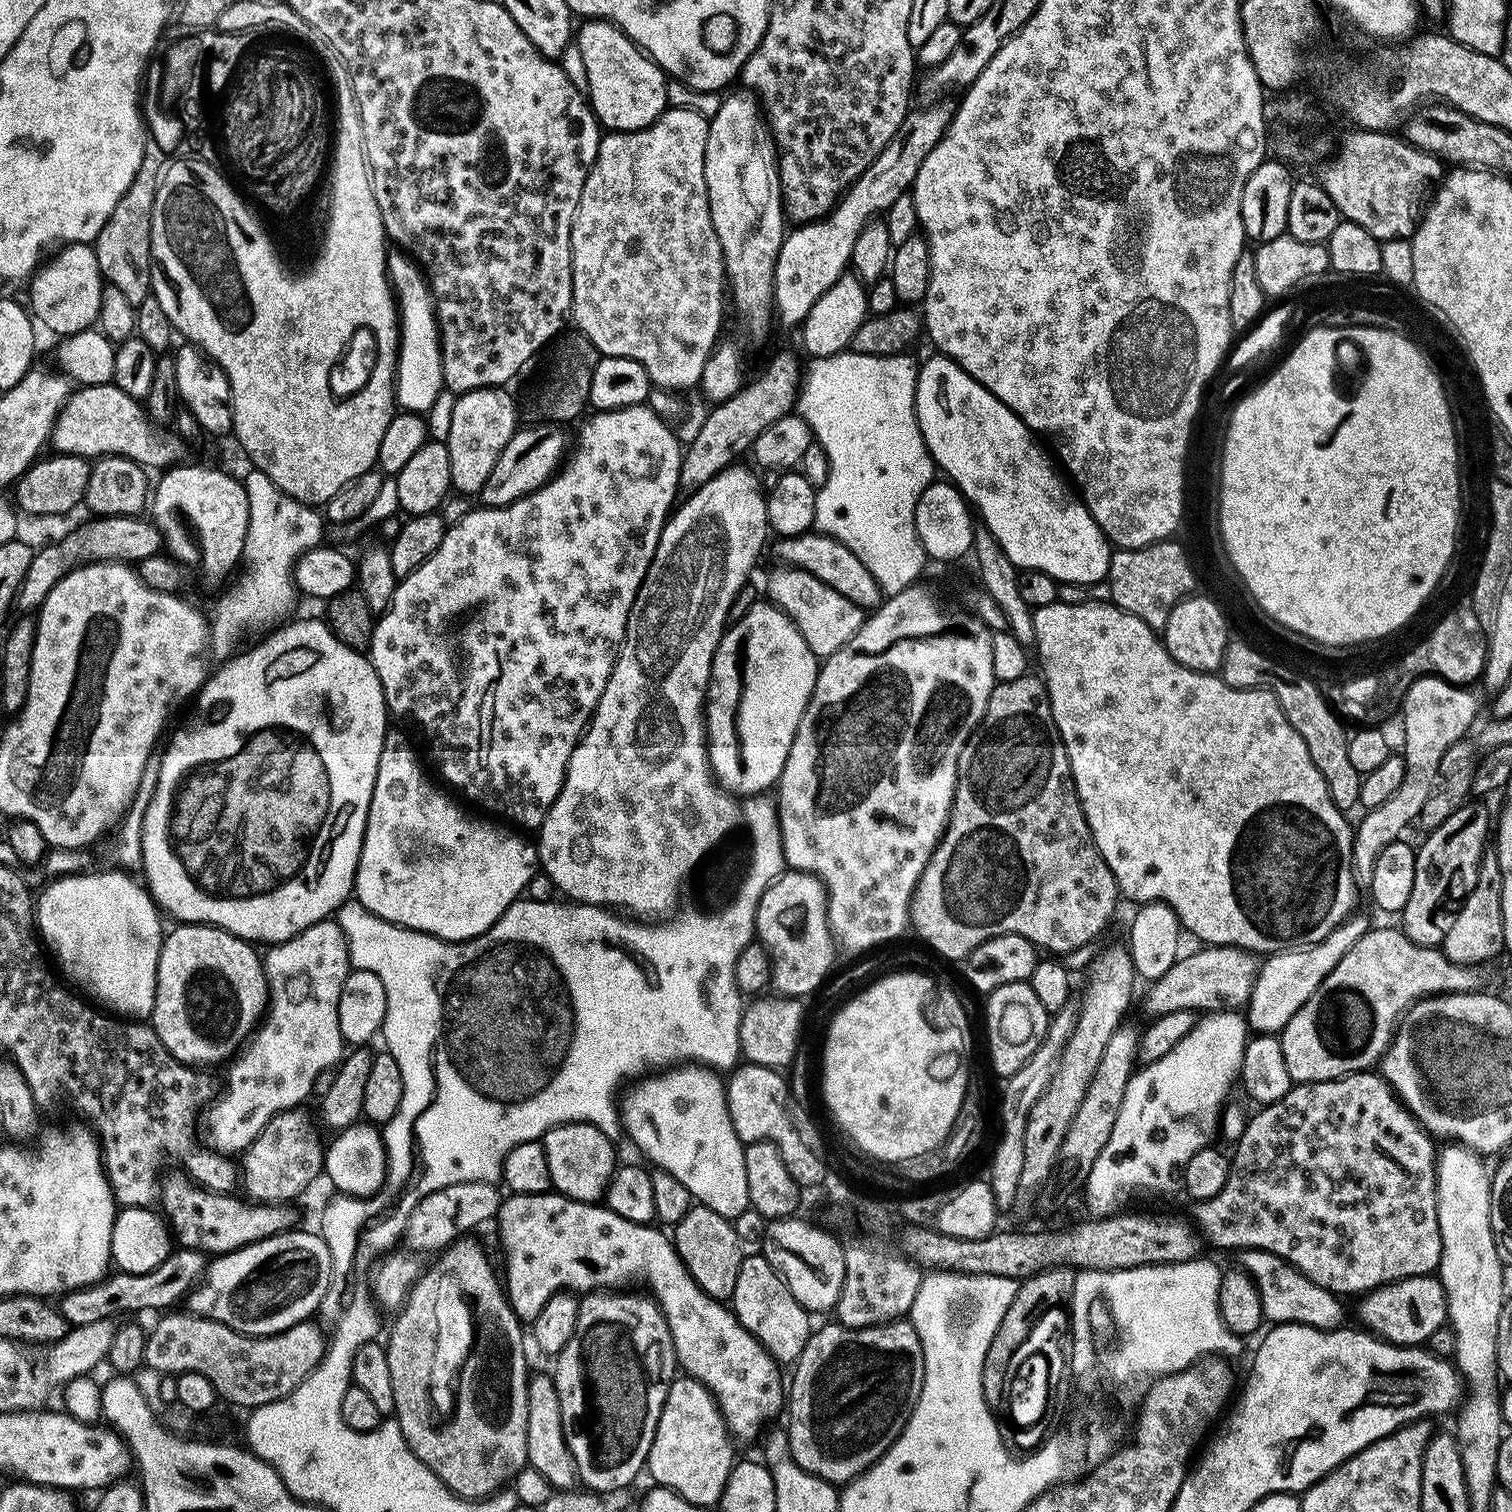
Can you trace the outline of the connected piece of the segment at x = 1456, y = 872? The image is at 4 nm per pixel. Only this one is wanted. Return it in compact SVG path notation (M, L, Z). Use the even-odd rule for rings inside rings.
M1465 803L1424 837L1424 845L1417 847L1414 862L1414 886L1403 911L1399 913L1399 927L1418 946L1434 948L1443 945L1446 930L1454 926L1460 905L1474 890L1478 870L1490 844L1492 825L1483 803ZM1488 844L1488 845L1487 845Z

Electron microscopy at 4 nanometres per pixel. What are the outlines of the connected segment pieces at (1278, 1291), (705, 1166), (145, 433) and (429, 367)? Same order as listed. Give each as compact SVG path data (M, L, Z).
M1245 1248L1239 1253L1239 1256L1239 1267L1243 1268L1258 1286L1265 1321L1271 1322L1273 1325L1309 1324L1312 1328L1325 1330L1331 1330L1341 1323L1341 1301L1336 1293L1327 1292L1325 1288L1303 1276L1293 1264L1289 1264L1278 1254L1270 1254L1266 1250L1257 1248Z
M695 1062L669 1067L659 1074L649 1075L633 1083L636 1085L625 1094L620 1112L624 1115L624 1126L629 1138L640 1147L646 1159L653 1160L663 1171L674 1174L674 1178L678 1178L678 1182L690 1190L693 1201L723 1216L737 1218L750 1208L744 1161L746 1144L735 1133L732 1125L725 1081L716 1076L719 1075L713 1069Z
M111 382L102 385L80 386L73 391L58 414L56 425L52 428L50 444L51 447L56 447L53 449L61 456L83 456L85 458L125 456L131 460L137 460L145 470L153 470L152 468L167 470L179 465L185 459L186 441L175 430L164 431L168 430L161 430L153 421L149 420L141 401L130 398L130 394L126 394L115 382Z
M392 250L388 253L388 278L391 281L392 291L395 295L399 319L399 352L396 355L395 403L405 412L427 414L431 410L431 407L434 406L435 399L438 398L439 392L445 389L444 375L442 374L442 354L440 353L440 327L436 325L436 307L432 304L432 291L428 289L428 281L416 262L400 250Z

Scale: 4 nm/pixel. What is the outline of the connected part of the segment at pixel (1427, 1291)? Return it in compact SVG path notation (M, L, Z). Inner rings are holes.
M1435 1275L1411 1276L1383 1284L1373 1292L1359 1297L1360 1320L1367 1331L1389 1344L1420 1346L1439 1328L1445 1327L1448 1318L1448 1296Z

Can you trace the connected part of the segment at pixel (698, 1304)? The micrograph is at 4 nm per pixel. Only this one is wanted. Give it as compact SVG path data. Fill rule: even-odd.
M555 1190L547 1192L539 1192L538 1194L508 1194L503 1197L500 1212L497 1213L494 1224L500 1227L500 1240L504 1243L504 1264L508 1267L508 1282L506 1280L506 1295L510 1301L514 1314L521 1322L531 1322L538 1318L538 1314L542 1310L542 1306L546 1306L546 1302L550 1302L550 1298L557 1292L569 1291L573 1294L587 1294L597 1290L620 1290L625 1286L632 1286L635 1280L641 1280L642 1283L648 1284L647 1291L651 1293L657 1304L660 1305L660 1311L664 1313L666 1322L670 1326L670 1334L674 1342L674 1350L676 1351L676 1363L687 1375L697 1380L699 1384L708 1387L708 1391L716 1397L716 1404L720 1408L721 1414L724 1416L724 1425L728 1428L729 1433L737 1441L752 1440L756 1435L761 1435L760 1427L767 1420L772 1420L776 1415L783 1413L786 1408L786 1384L780 1381L781 1365L772 1357L764 1348L758 1338L754 1338L754 1334L750 1334L750 1330L746 1330L742 1326L742 1322L738 1322L738 1318L733 1314L731 1307L727 1303L710 1298L698 1286L698 1282L694 1282L692 1275L686 1270L686 1266L682 1262L682 1258L676 1253L676 1245L668 1236L656 1226L646 1224L635 1224L626 1218L622 1218L618 1214L614 1214L614 1210L610 1210L607 1206L600 1202L589 1202L587 1200L572 1200L568 1196L561 1196Z

